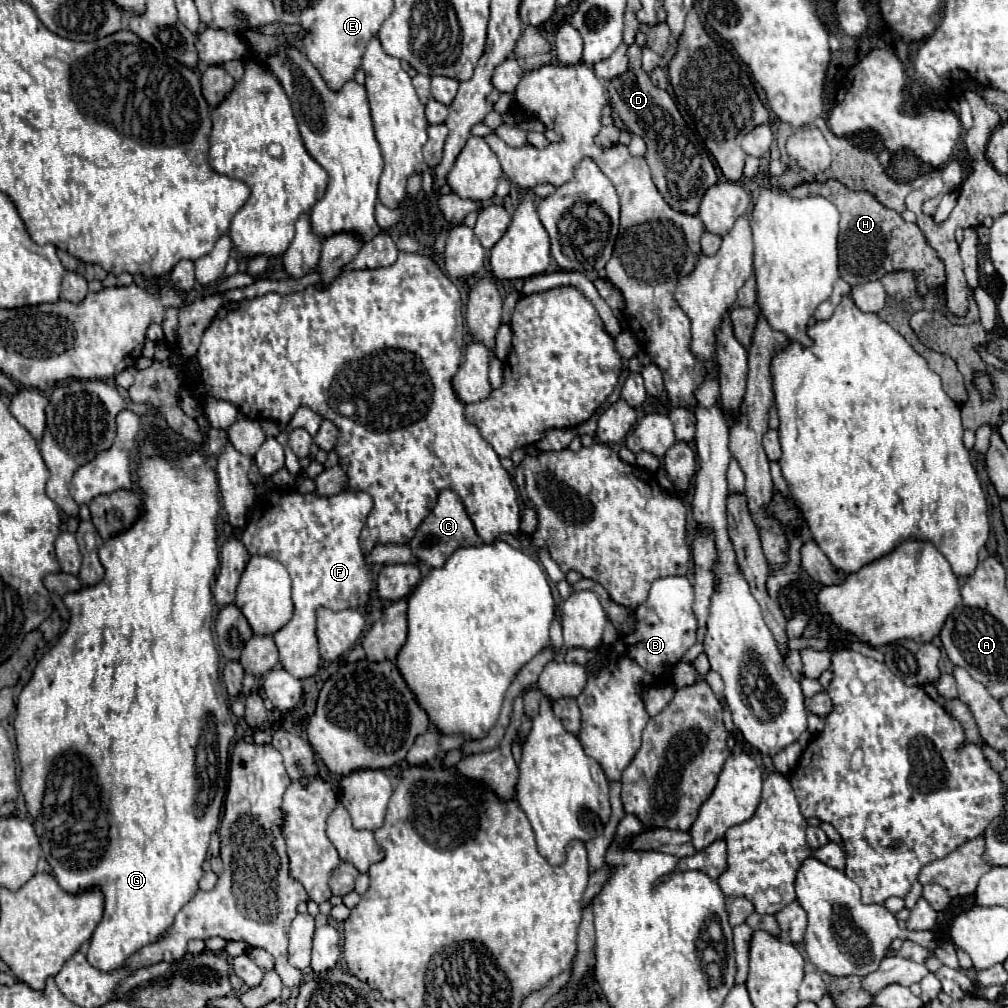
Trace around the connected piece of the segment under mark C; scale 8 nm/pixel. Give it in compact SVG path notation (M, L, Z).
M445 489L439 493L433 511L427 515L427 519L419 525L415 537L409 541L413 555L429 567L445 565L445 561L453 555L455 549L471 547L471 545L481 545L481 537L477 535L461 499L451 489Z

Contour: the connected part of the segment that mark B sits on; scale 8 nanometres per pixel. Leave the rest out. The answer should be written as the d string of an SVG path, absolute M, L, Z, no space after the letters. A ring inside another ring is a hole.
M661 577L653 581L649 599L635 609L637 617L637 629L623 639L619 639L613 645L615 655L609 657L609 667L601 669L597 675L589 677L583 693L577 697L577 705L581 709L581 733L579 741L585 749L587 757L593 757L601 769L605 771L605 777L609 781L619 781L623 769L629 765L629 761L635 757L637 749L641 747L641 731L645 729L649 721L649 713L643 707L643 701L639 697L639 681L657 681L657 679L669 679L671 669L679 663L679 659L685 655L685 651L695 645L695 631L697 631L697 619L693 615L693 585L687 577Z

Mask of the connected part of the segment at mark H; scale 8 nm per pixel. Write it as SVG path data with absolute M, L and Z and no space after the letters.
M829 179L825 183L803 183L789 191L791 197L821 195L837 207L841 213L839 229L839 273L849 285L861 285L875 281L891 271L911 271L917 277L917 293L923 297L937 287L945 287L945 267L937 251L927 243L925 235L915 223L901 219L897 211L885 209L871 193L851 191L843 183Z

